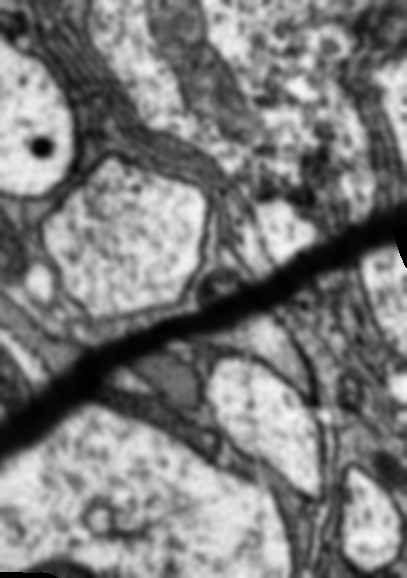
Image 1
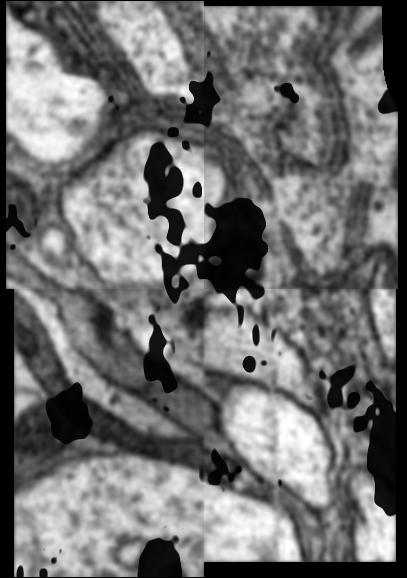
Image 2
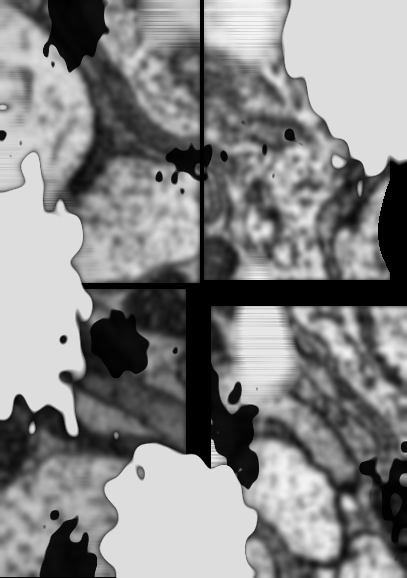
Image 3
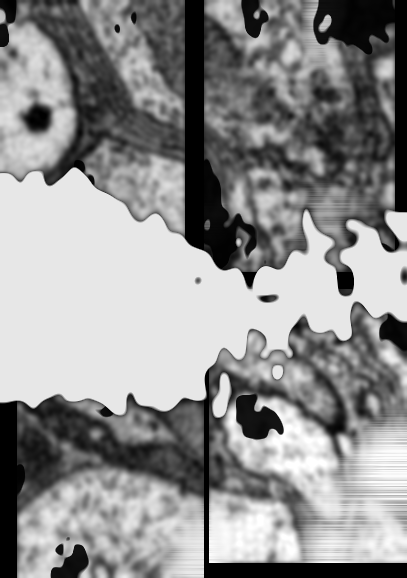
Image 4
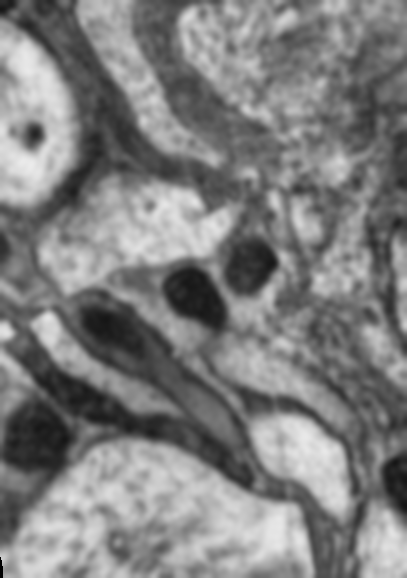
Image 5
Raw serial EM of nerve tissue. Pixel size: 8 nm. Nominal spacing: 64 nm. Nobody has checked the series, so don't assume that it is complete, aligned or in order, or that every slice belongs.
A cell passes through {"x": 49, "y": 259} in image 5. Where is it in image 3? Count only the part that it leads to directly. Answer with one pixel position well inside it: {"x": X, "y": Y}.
{"x": 146, "y": 212}

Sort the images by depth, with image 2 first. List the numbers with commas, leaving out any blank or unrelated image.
2, 1, 4, 5, 3

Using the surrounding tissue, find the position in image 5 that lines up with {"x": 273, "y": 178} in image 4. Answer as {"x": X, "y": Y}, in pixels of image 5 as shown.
{"x": 303, "y": 184}

